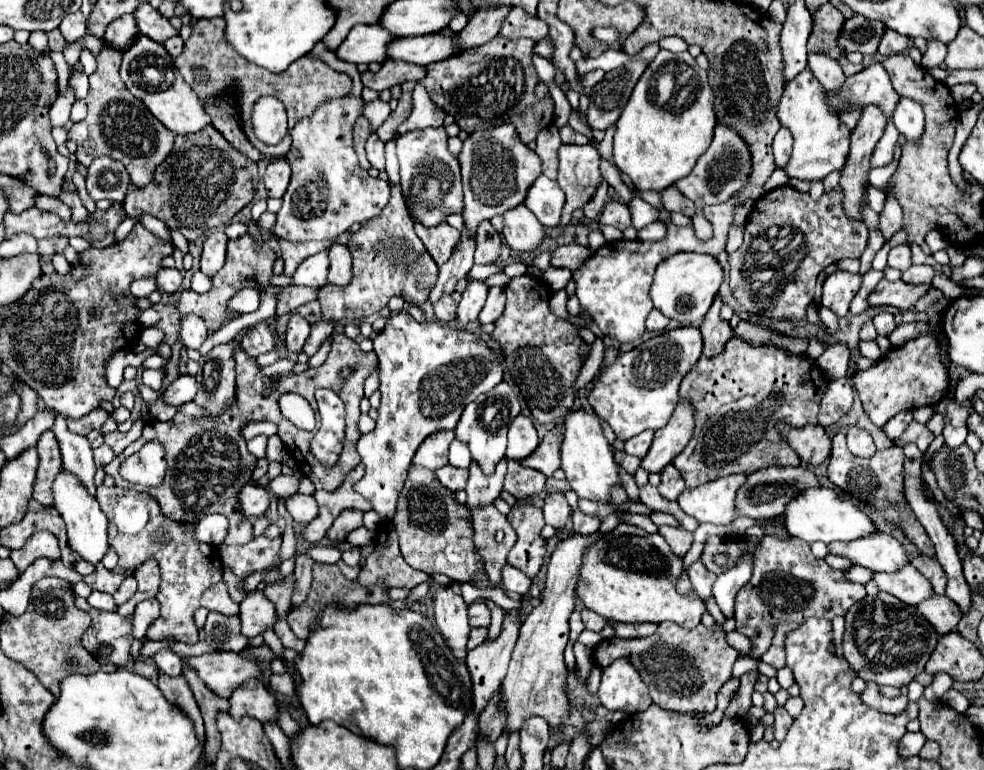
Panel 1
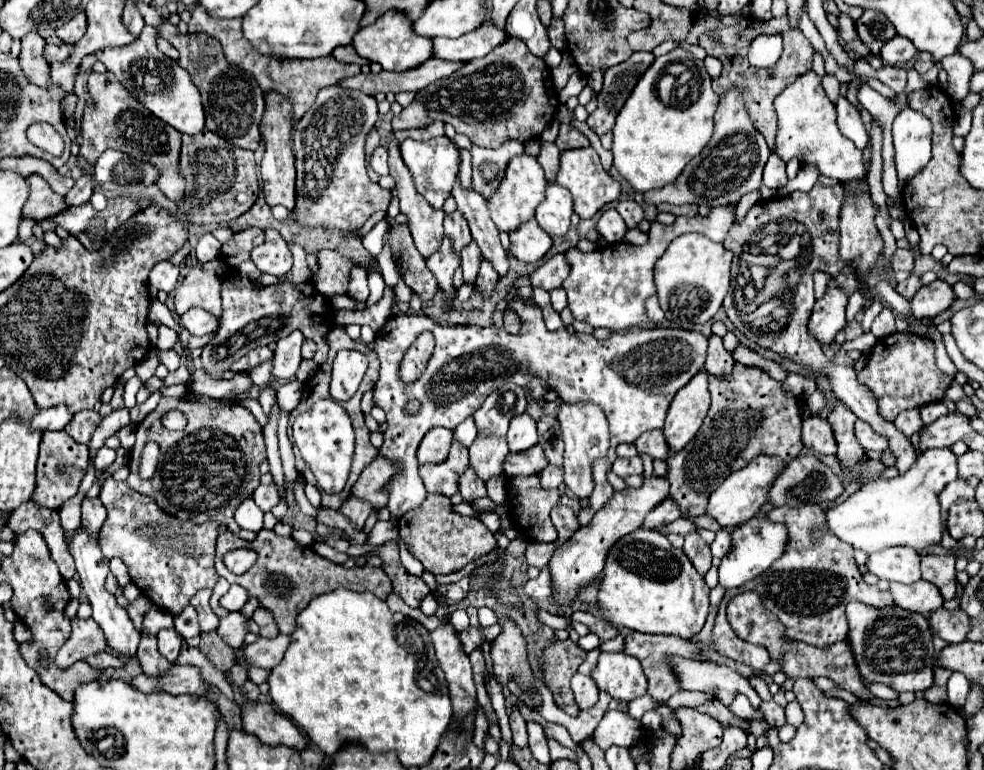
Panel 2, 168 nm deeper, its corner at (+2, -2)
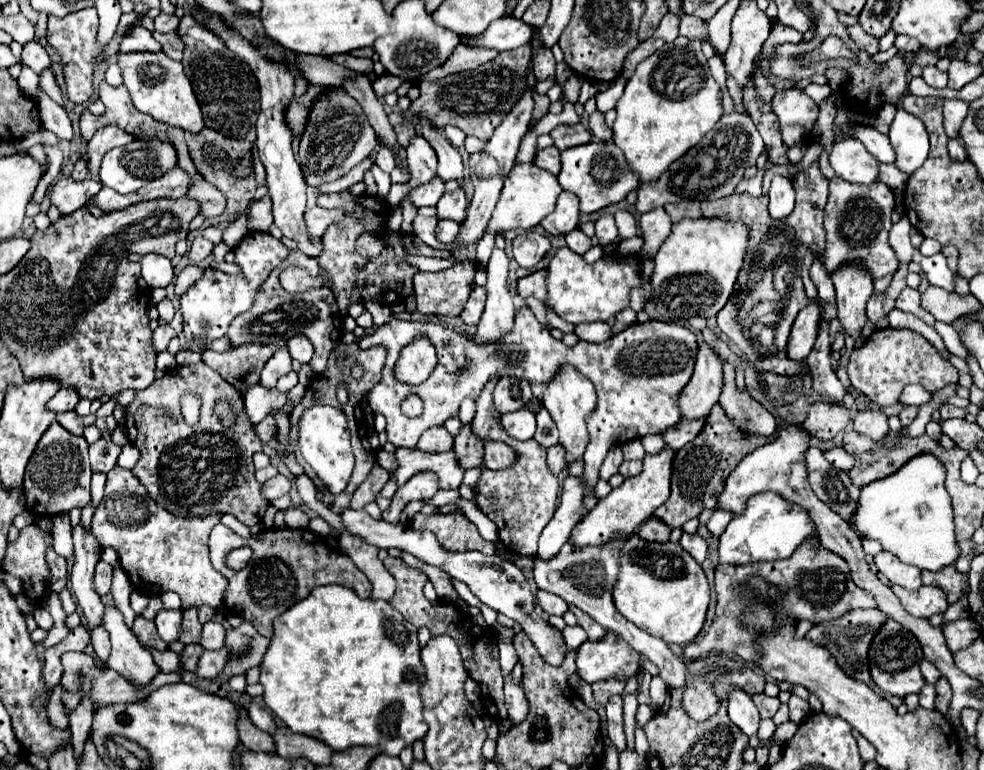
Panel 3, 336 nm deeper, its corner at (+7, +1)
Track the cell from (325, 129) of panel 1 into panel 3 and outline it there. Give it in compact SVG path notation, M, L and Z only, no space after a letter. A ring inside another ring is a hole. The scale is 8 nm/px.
M329 88L329 92L317 98L309 116L309 124L301 138L301 170L305 172L305 176L319 176L319 170L335 170L339 172L339 176L345 176L353 166L369 158L377 144L379 138L375 136L371 124L367 124L367 116L363 114L361 106L355 104L355 100L343 88Z

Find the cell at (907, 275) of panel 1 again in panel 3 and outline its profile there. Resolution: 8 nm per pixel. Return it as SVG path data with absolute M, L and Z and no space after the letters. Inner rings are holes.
M905 288L899 298L895 300L895 308L897 310L903 310L903 312L911 312L915 316L919 316L921 320L925 320L927 324L935 324L935 318L931 314L927 314L923 308L921 308L921 294L913 288Z

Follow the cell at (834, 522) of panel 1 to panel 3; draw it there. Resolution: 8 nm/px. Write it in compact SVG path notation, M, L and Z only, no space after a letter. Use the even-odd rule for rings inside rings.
M915 456L895 474L861 488L853 524L863 538L881 542L883 550L893 552L901 562L939 572L939 568L951 566L959 558L951 496L943 482L945 468L935 456Z

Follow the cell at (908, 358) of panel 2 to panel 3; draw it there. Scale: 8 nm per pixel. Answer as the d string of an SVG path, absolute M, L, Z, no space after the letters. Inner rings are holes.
M885 328L875 330L861 348L855 348L849 358L849 380L869 400L881 408L895 406L907 384L921 384L929 392L937 392L949 384L957 384L959 372L945 360L937 348L913 330Z

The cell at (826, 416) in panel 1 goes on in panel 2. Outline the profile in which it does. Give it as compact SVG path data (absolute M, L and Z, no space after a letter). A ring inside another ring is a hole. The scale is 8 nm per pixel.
M814 391L808 397L808 409L812 411L812 415L818 415L824 407L826 407L826 393L824 391Z

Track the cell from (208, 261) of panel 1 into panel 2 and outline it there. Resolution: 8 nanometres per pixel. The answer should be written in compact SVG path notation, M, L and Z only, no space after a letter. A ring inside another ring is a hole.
M206 233L200 237L198 245L196 245L196 257L200 263L208 263L208 261L214 261L220 257L220 247L222 243L212 235L212 233Z

